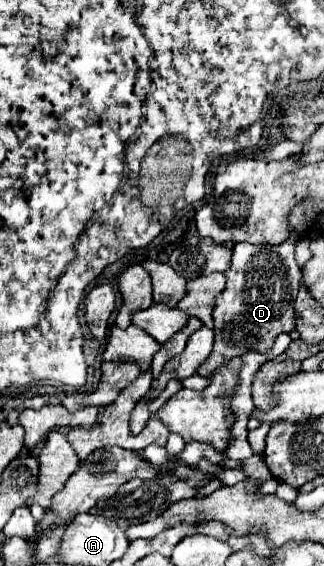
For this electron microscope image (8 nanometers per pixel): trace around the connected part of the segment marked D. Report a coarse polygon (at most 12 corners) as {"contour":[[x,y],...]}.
{"contour":[[297,240],[233,246],[199,376],[295,330]]}

